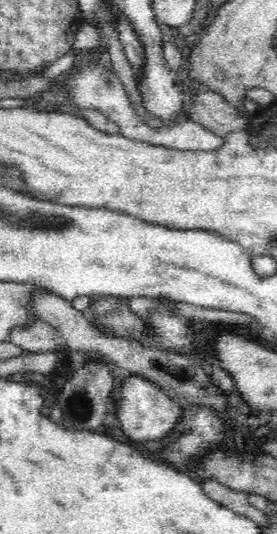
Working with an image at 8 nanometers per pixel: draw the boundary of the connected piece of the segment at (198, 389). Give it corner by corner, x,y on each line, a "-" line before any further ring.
44,289
32,294
30,311
34,313
35,320
46,321
56,327
56,330
62,332
64,340
66,340
64,345
66,351
76,350
76,352
102,354
105,358
109,358
114,365
152,381
172,399
184,400
191,405
204,406
224,415
232,409
228,402
228,394
215,385
211,375
206,373
200,363
196,363
196,357
188,358
180,354
165,352
165,350
149,348
140,344
140,341
116,337
112,331
100,329
94,323
90,323
89,316
86,316
84,311
78,311
72,307
70,301
56,293
44,291

